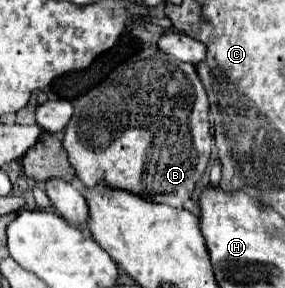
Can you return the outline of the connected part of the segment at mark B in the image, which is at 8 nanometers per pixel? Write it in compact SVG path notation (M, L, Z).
M148 48L116 66L106 80L74 100L74 114L64 130L62 146L68 152L68 160L76 170L76 176L86 188L92 190L104 182L104 186L134 192L148 202L182 208L184 202L190 200L196 182L202 178L208 166L212 142L214 138L210 134L208 122L208 98L198 78L196 66L180 62L160 50Z

